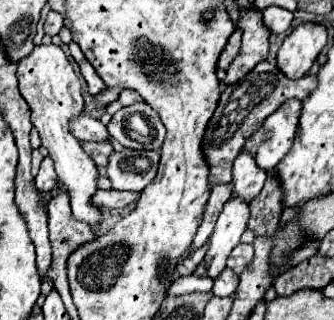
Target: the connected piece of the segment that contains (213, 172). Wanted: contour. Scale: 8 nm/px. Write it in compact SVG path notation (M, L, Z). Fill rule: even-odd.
M266 60L256 64L256 68L252 72L248 72L240 82L236 82L232 86L224 86L222 96L216 106L216 112L210 118L206 132L204 132L204 140L202 140L202 154L208 164L210 188L216 184L228 184L232 180L234 158L240 154L248 136L252 136L260 128L264 118L268 118L274 110L278 110L278 106L282 106L290 98L304 100L304 96L308 96L308 92L312 92L314 86L316 86L316 76L288 80L282 72L278 72L278 68L274 64L270 64Z

